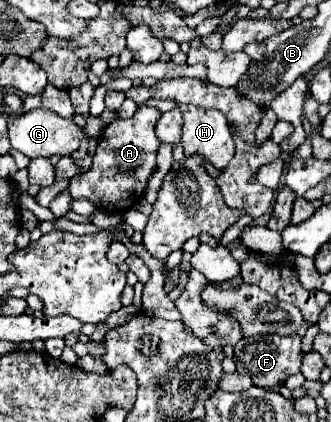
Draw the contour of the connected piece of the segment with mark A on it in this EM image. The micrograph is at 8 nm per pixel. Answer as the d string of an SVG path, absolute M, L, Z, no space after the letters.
M139 106L137 112L121 120L117 118L111 122L97 144L97 152L93 156L93 166L87 174L73 176L69 180L69 192L75 200L89 200L97 208L117 208L117 210L127 210L139 204L139 200L145 194L147 180L155 170L155 158L161 142L155 136L155 124L161 118L161 112L153 106Z

